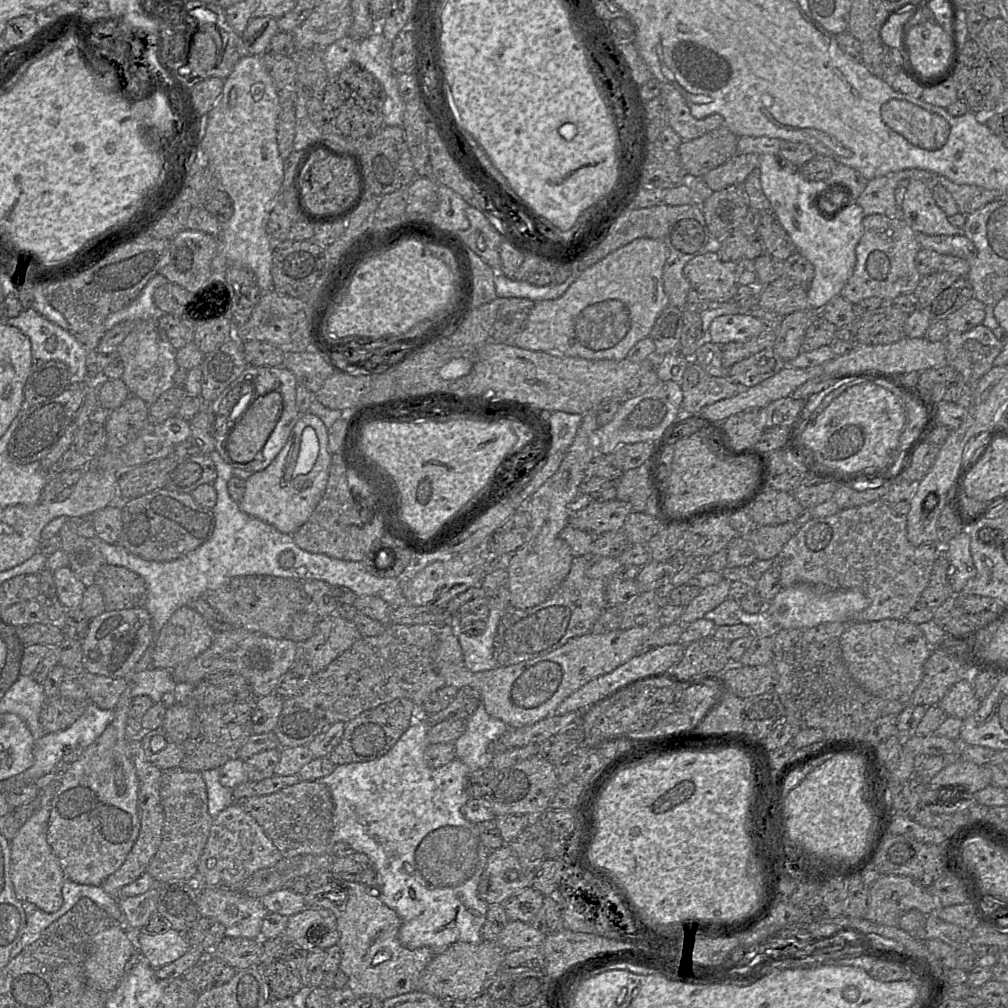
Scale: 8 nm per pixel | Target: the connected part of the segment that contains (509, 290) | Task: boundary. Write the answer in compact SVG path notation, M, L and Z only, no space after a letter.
M571 265L571 275L566 279L564 283L559 285L547 285L544 287L538 287L529 284L526 281L515 281L507 278L504 274L496 272L495 275L495 291L498 298L526 298L533 302L553 300L562 296L571 284L576 280L577 274L573 272L573 266Z

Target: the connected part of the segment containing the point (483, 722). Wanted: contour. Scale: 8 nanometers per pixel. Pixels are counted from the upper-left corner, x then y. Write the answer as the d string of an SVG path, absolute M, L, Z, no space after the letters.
M481 703L466 720L466 731L455 742L456 758L471 771L492 765L496 755L496 741L509 727L502 720L490 716Z

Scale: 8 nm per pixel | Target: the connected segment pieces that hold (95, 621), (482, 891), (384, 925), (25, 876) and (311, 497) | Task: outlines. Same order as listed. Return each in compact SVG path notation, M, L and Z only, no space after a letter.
M145 608L105 611L91 619L88 633L82 641L82 669L91 674L104 677L127 678L134 671L136 664L153 640L152 619Z
M510 845L490 850L478 893L489 905L502 904L516 893L533 887L533 872L524 869Z
M331 879L325 885L309 889L304 895L305 908L326 909L336 918L341 949L339 969L348 977L348 988L357 996L374 996L381 1001L406 994L418 989L418 981L427 965L436 955L431 948L408 949L399 941L401 919L395 911L381 900L379 886L368 886L359 882Z
M60 777L41 789L41 807L19 828L10 841L10 878L17 898L36 905L39 910L53 913L63 903L62 886L66 879L64 870L47 842L51 802L60 787Z
M301 415L275 459L246 481L246 491L239 502L241 510L282 533L293 534L297 531L308 520L326 489L332 458L327 449L327 431L316 415Z

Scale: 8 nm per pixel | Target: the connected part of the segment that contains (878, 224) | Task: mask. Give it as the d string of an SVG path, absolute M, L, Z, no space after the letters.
M865 215L862 225L863 234L855 250L856 265L840 295L856 304L870 297L891 302L902 294L913 293L922 277L915 266L916 255L921 249L917 233L900 215Z

